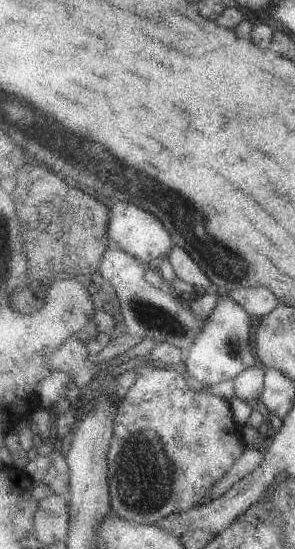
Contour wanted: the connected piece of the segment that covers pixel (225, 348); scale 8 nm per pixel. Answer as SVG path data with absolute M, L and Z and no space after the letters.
M223 298L218 301L214 312L206 319L202 330L198 330L196 340L187 358L187 370L202 383L214 386L227 380L235 381L246 370L256 367L256 354L252 340L254 316L238 302Z

